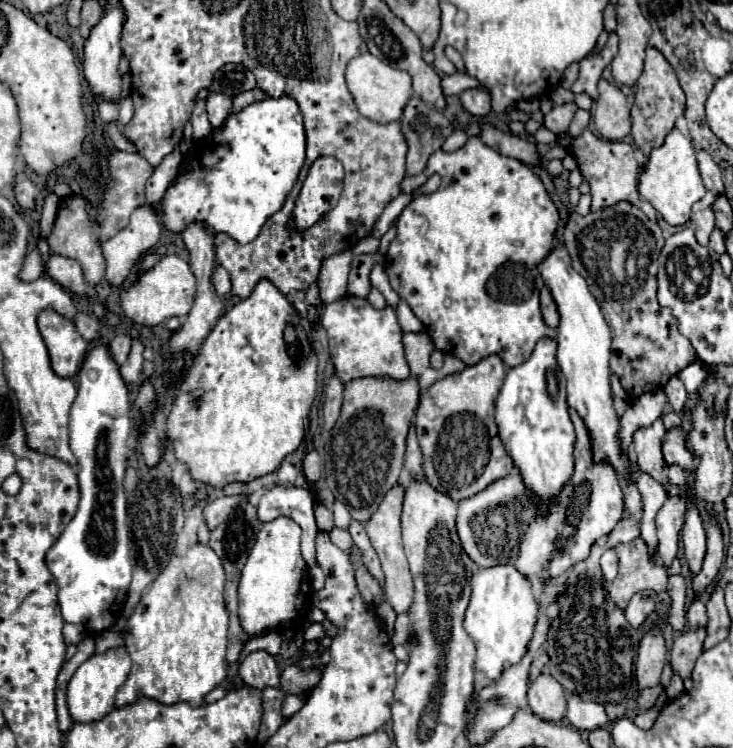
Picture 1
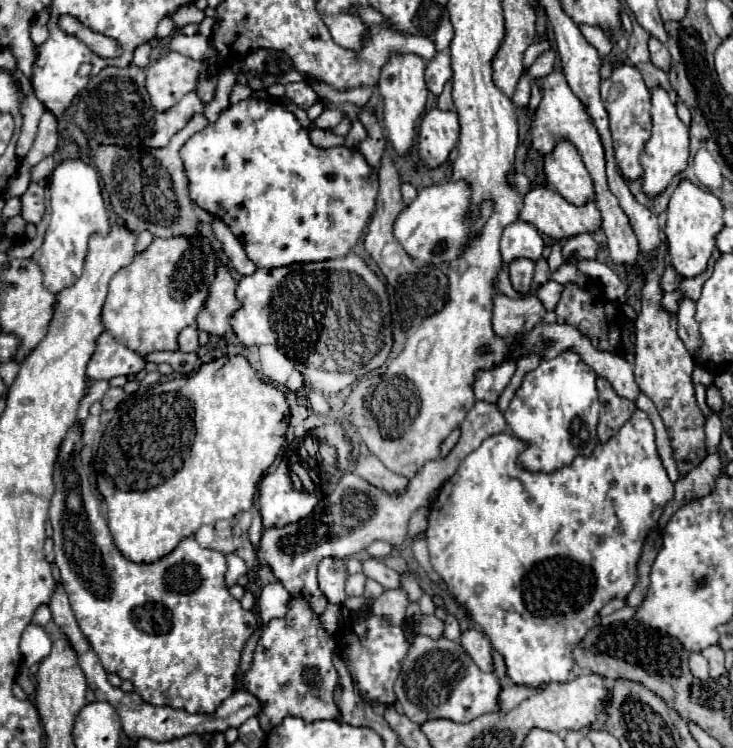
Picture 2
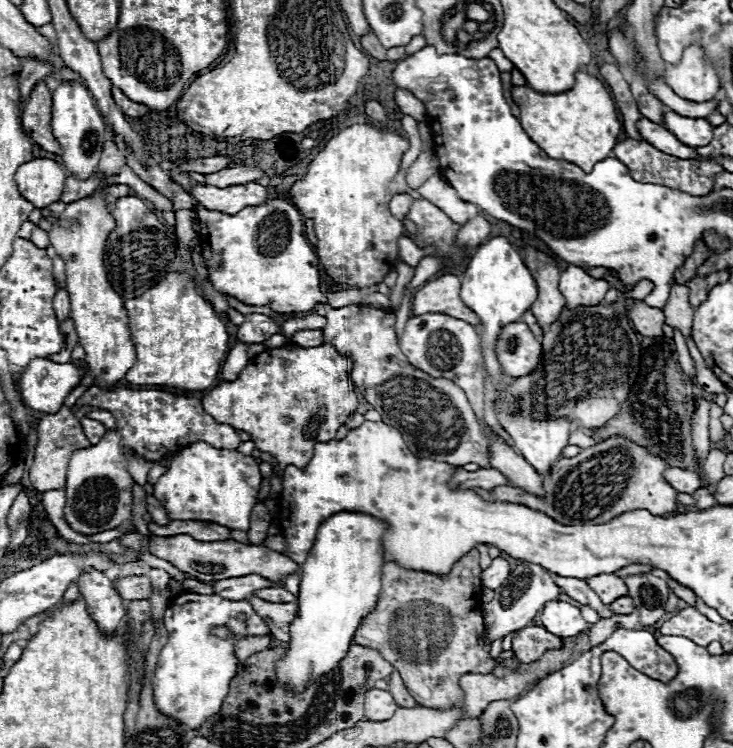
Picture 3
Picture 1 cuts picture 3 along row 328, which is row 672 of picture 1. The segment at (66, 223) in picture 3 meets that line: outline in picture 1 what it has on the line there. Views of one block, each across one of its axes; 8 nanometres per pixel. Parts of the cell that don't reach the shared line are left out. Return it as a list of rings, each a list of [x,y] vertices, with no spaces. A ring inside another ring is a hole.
[[[114,646],[104,654],[96,654],[84,662],[76,674],[72,676],[68,684],[68,712],[74,722],[96,722],[102,720],[112,708],[116,700],[118,688],[124,684],[124,680],[130,674],[130,656],[126,652],[126,646]]]

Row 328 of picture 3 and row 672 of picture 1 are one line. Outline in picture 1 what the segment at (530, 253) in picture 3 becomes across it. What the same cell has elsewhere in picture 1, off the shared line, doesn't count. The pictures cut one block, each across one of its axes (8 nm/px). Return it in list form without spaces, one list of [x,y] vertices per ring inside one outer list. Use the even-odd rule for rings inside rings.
[[[542,672],[528,690],[528,706],[532,714],[548,722],[560,722],[566,712],[566,692],[548,672]]]

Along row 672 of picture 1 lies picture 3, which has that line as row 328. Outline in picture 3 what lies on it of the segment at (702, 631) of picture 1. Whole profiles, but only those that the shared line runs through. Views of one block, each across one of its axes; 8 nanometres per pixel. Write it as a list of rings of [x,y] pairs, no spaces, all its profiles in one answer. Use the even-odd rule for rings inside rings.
[[[672,284],[670,298],[666,302],[664,316],[666,324],[672,328],[678,328],[684,336],[692,334],[692,318],[694,318],[694,306],[688,302],[688,288],[684,284]]]

